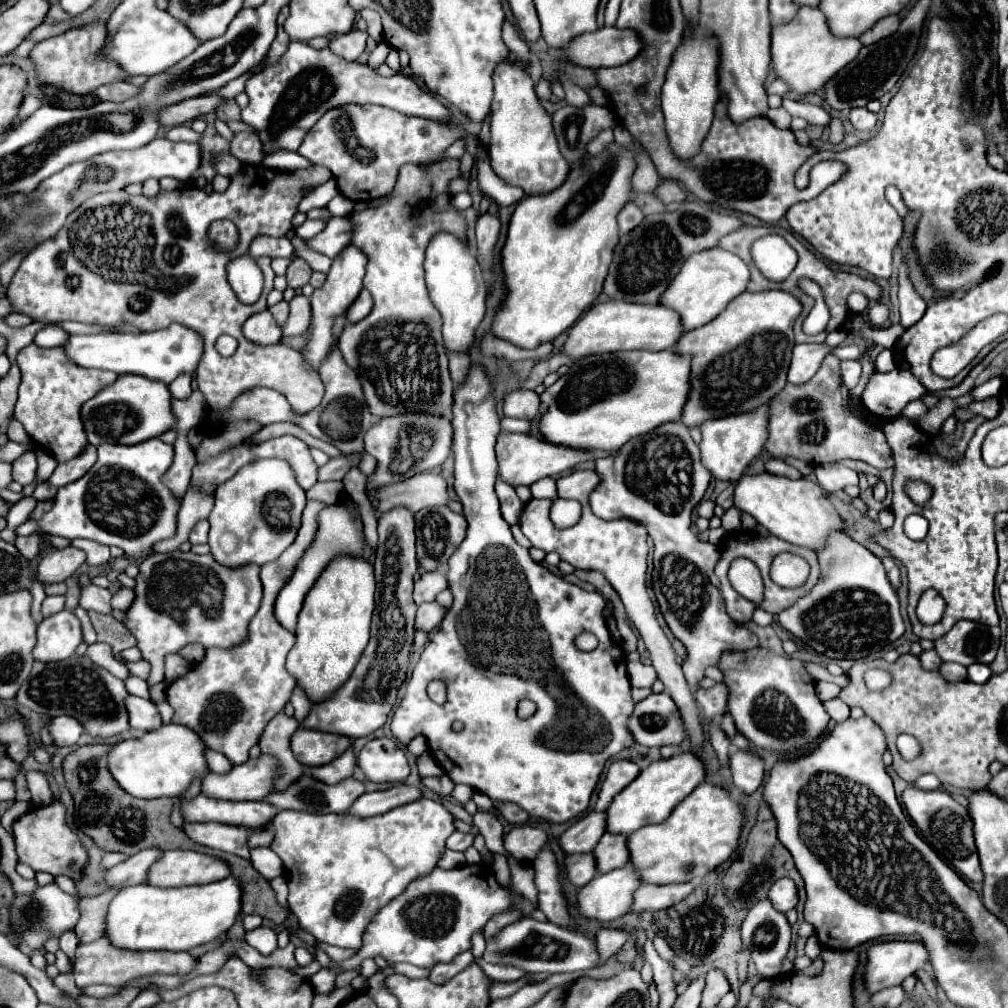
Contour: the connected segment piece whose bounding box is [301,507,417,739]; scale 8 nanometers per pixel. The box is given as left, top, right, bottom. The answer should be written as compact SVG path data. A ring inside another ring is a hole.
M393 507L377 517L379 551L375 555L375 613L371 623L371 641L361 655L351 679L327 701L313 705L309 717L301 727L339 733L347 737L365 737L381 729L397 701L397 691L407 677L411 661L411 647L415 635L415 613L413 601L413 575L417 571L415 559L415 519L407 507Z

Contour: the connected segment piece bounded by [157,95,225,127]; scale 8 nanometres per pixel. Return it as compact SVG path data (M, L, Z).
M201 95L195 99L187 99L183 103L175 103L171 107L165 107L157 119L163 123L163 127L173 127L173 125L183 125L187 121L193 121L209 111L213 111L213 107L221 105L221 97L215 95Z

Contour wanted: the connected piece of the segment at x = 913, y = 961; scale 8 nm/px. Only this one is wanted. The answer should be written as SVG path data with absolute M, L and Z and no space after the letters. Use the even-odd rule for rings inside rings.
M883 941L867 951L865 983L871 993L903 983L905 977L915 975L929 961L927 949L919 941Z

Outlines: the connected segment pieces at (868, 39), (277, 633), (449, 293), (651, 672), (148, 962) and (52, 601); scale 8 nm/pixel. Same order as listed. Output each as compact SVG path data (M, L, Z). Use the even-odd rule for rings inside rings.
M891 15L891 17L885 17L885 19L879 19L879 23L875 23L875 27L871 27L871 31L865 31L859 39L863 45L871 45L871 43L877 43L881 41L883 37L889 37L893 35L897 29L899 29L899 17L897 15Z
M309 501L303 511L301 529L295 543L277 561L261 567L263 603L249 623L249 635L245 643L231 649L209 649L201 663L193 665L185 677L171 683L167 689L167 701L175 711L173 723L187 725L197 731L213 751L223 753L233 765L245 763L249 759L249 749L259 743L267 723L285 709L293 693L295 679L287 673L285 659L295 645L295 635L277 623L273 615L273 603L279 589L291 577L299 557L303 557L305 549L311 545L311 539L317 531L315 519L323 507L327 505Z
M437 233L427 247L425 281L431 301L435 303L435 307L439 307L439 313L443 315L445 349L449 353L469 353L475 341L475 331L485 317L485 297L487 297L483 269L479 267L475 255L455 235Z
M629 661L627 672L632 687L651 688L657 680L657 673L653 666L644 665L640 661Z
M101 935L97 941L85 943L77 947L75 953L75 965L73 965L73 977L77 987L85 989L89 985L115 985L123 987L127 981L143 975L153 973L165 973L165 975L187 975L195 967L195 959L189 953L173 953L173 951L119 951L117 947L111 947L111 941L107 935Z
M47 597L43 601L43 617L51 617L53 613L61 611L65 607L65 597Z

